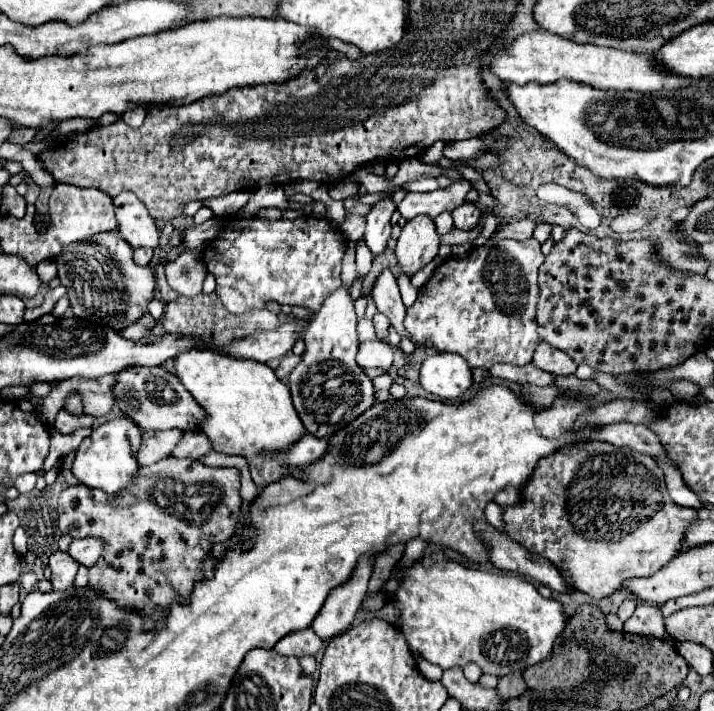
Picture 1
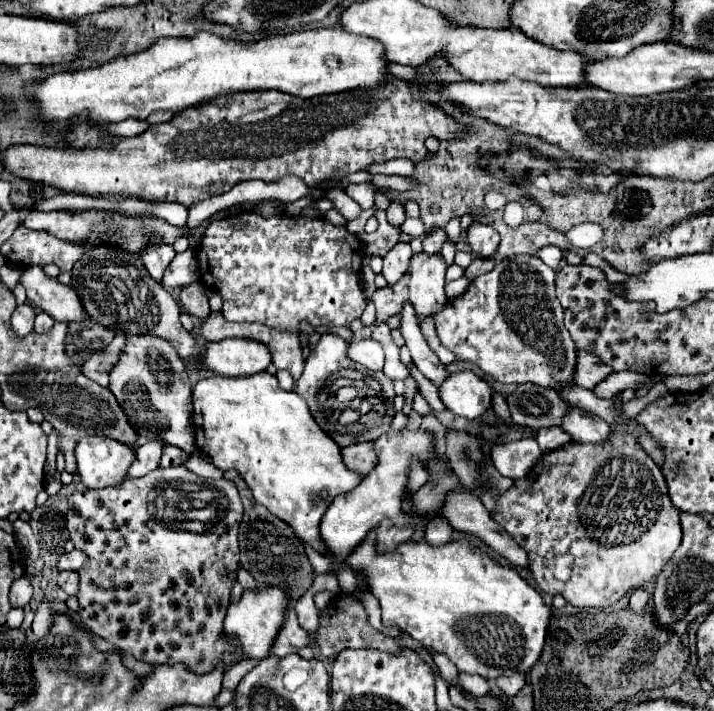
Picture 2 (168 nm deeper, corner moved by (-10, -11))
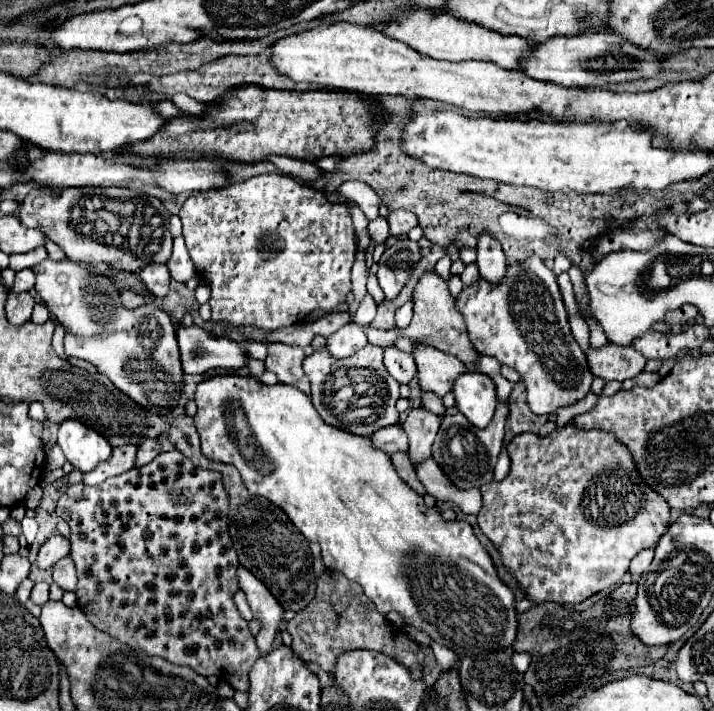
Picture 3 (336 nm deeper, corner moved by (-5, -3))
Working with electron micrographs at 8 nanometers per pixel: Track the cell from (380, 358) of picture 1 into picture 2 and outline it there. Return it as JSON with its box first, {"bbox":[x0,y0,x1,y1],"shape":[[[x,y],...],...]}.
{"bbox":[348,339,384,371],"shape":[[[372,339],[352,341],[348,345],[348,359],[364,365],[366,369],[380,371],[384,367],[384,349],[378,341],[372,341]]]}

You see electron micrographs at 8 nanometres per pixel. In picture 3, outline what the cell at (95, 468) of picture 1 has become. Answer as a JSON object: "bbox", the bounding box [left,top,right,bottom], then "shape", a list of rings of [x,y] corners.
{"bbox":[57,419,113,473],"shape":[[[67,419],[59,425],[57,443],[63,449],[67,461],[81,473],[93,471],[99,463],[107,461],[113,451],[103,435],[85,427],[83,423],[77,423],[75,419]]]}

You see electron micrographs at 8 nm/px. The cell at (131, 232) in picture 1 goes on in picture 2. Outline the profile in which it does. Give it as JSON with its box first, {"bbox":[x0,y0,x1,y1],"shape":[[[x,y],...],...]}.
{"bbox":[142,245,176,283],"shape":[[[150,245],[144,253],[142,253],[142,261],[144,267],[148,269],[150,277],[158,283],[162,283],[162,275],[166,271],[166,267],[170,265],[170,261],[174,259],[176,251],[172,245]]]}

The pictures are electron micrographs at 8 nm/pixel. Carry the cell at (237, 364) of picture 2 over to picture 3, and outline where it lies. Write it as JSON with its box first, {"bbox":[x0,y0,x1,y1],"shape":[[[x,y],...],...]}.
{"bbox":[243,341,267,359],"shape":[[[245,341],[243,343],[243,347],[245,347],[245,353],[249,355],[249,359],[265,359],[265,355],[267,355],[267,347],[265,347],[265,343],[257,343],[257,341]]]}

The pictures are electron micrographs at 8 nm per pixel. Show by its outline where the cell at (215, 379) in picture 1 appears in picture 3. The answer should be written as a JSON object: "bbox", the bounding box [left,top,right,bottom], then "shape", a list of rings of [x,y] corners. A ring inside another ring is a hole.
{"bbox":[193,375,517,657],"shape":[[[215,375],[209,377],[205,381],[201,381],[197,385],[195,391],[195,403],[197,403],[197,413],[193,417],[193,423],[197,427],[197,433],[201,437],[201,449],[203,455],[211,461],[219,461],[219,463],[229,463],[235,465],[237,471],[243,477],[243,483],[247,487],[247,491],[251,495],[259,495],[269,499],[273,505],[281,507],[287,517],[291,519],[291,523],[301,531],[301,535],[307,541],[315,541],[321,547],[323,553],[323,563],[327,569],[339,571],[343,573],[347,579],[355,581],[361,585],[361,589],[365,591],[365,595],[375,603],[377,611],[381,615],[387,615],[389,611],[397,611],[405,623],[427,631],[435,643],[449,647],[451,651],[455,651],[459,657],[467,657],[467,655],[481,655],[481,653],[499,653],[499,651],[513,651],[513,643],[517,639],[517,609],[515,609],[515,593],[509,585],[505,585],[501,581],[501,577],[497,575],[497,569],[493,565],[491,555],[487,553],[487,549],[481,545],[481,541],[475,537],[471,525],[467,521],[443,521],[439,517],[439,509],[427,509],[423,503],[423,497],[419,497],[395,471],[389,455],[377,451],[371,447],[369,437],[359,437],[359,435],[351,435],[345,433],[341,429],[335,429],[331,425],[327,425],[315,411],[311,399],[299,391],[293,385],[283,385],[283,383],[275,383],[275,385],[265,385],[261,381],[257,381],[255,377],[249,375]],[[415,591],[419,591],[419,599],[415,599]]]}

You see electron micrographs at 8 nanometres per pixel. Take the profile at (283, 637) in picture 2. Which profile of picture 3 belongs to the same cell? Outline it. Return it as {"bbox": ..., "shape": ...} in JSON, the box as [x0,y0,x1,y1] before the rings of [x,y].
{"bbox":[237,567,285,655],"shape":[[[245,567],[237,569],[237,577],[239,577],[239,587],[247,595],[247,603],[253,611],[253,617],[261,623],[261,631],[255,637],[259,653],[267,655],[275,643],[275,637],[281,631],[281,625],[285,623],[285,619],[283,619],[285,609],[269,593],[269,589],[253,573],[249,573]]]}

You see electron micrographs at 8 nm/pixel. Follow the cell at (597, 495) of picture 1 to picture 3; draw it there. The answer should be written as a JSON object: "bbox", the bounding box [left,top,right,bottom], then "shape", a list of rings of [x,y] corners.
{"bbox":[477,421,669,605],"shape":[[[569,421],[563,429],[555,429],[551,435],[547,437],[539,437],[537,433],[519,433],[511,439],[511,443],[507,445],[509,457],[511,457],[511,471],[503,481],[495,481],[495,483],[485,483],[481,487],[481,495],[483,495],[483,507],[477,515],[479,527],[481,531],[491,539],[491,543],[495,543],[495,547],[499,549],[503,563],[507,569],[513,571],[513,575],[517,577],[519,585],[523,587],[523,591],[527,593],[529,599],[533,599],[535,603],[543,603],[543,601],[555,601],[561,605],[575,605],[585,601],[587,597],[613,587],[621,581],[621,577],[627,573],[631,559],[641,553],[643,549],[655,547],[659,543],[659,539],[665,535],[665,531],[669,529],[669,505],[665,503],[665,499],[655,493],[645,479],[639,475],[637,465],[633,463],[633,455],[631,451],[611,433],[611,431],[603,431],[603,429],[579,429],[573,427],[575,423]]]}

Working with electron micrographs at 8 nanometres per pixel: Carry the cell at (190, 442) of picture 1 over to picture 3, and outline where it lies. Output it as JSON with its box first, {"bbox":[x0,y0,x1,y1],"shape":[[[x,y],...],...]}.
{"bbox":[137,439,161,467],"shape":[[[147,439],[145,443],[139,445],[139,451],[137,451],[137,467],[143,467],[143,465],[151,463],[159,453],[161,453],[161,441],[159,439]]]}

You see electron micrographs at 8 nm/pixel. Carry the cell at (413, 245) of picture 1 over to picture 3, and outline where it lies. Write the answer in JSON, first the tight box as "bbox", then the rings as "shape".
{"bbox":[365,271,477,371],"shape":[[[425,271],[421,275],[421,279],[417,281],[415,289],[413,289],[413,321],[407,329],[393,329],[393,331],[377,331],[371,327],[365,327],[365,335],[369,339],[369,343],[379,345],[379,347],[387,347],[393,345],[395,337],[403,335],[415,343],[423,343],[423,345],[431,345],[439,351],[451,353],[455,357],[459,357],[465,367],[469,371],[473,371],[473,361],[477,351],[471,347],[469,337],[465,335],[465,323],[461,323],[461,315],[457,315],[457,311],[453,311],[453,297],[447,289],[445,279],[441,279],[435,271]]]}

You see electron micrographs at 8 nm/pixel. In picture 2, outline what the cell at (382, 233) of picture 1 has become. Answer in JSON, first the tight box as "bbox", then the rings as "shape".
{"bbox":[384,243,412,285],"shape":[[[396,243],[384,257],[384,271],[388,285],[394,285],[402,279],[402,275],[408,271],[412,259],[412,249],[408,243]]]}

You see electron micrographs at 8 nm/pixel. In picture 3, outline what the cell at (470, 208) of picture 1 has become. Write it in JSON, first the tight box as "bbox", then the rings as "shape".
{"bbox":[477,231,507,283],"shape":[[[483,231],[477,237],[477,267],[481,277],[495,283],[505,273],[505,263],[507,259],[501,249],[501,243],[491,233]]]}

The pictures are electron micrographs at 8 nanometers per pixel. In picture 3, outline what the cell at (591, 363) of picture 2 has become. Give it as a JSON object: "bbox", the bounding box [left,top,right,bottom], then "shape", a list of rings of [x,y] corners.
{"bbox":[587,343,645,381],"shape":[[[607,343],[605,347],[589,347],[587,349],[587,363],[595,377],[605,381],[625,381],[639,375],[645,367],[645,357],[633,347],[621,347],[615,343]]]}

